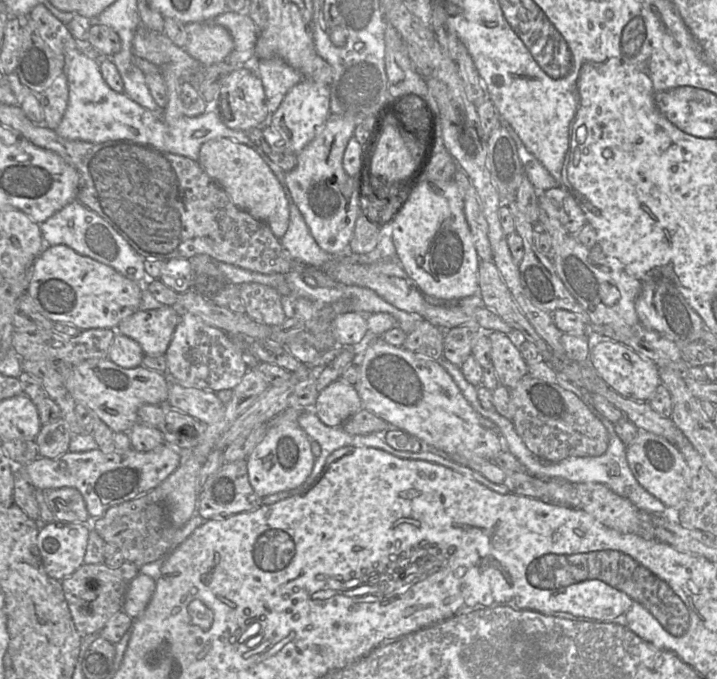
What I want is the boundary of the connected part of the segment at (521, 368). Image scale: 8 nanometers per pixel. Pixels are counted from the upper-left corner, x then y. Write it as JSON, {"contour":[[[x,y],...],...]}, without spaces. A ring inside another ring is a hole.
{"contour":[[[493,331],[488,338],[491,342],[492,365],[498,381],[500,385],[511,389],[529,373],[528,364],[505,333]]]}

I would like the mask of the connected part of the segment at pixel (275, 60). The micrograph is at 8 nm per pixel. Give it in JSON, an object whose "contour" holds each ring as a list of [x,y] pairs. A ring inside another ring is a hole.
{"contour":[[[278,57],[258,59],[258,68],[268,112],[272,115],[288,91],[302,81],[303,75]]]}

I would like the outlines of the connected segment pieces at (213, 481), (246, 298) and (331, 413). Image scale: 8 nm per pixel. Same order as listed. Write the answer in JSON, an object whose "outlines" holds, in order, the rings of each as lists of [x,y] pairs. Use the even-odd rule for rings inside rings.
{"outlines":[[[[247,460],[224,462],[198,495],[197,514],[204,521],[259,508],[262,498],[250,485]]],[[[246,283],[240,285],[239,293],[245,313],[253,320],[277,326],[287,318],[281,304],[281,295],[275,288],[260,283]]],[[[339,378],[319,392],[313,411],[325,425],[337,427],[362,408],[355,387]]]]}

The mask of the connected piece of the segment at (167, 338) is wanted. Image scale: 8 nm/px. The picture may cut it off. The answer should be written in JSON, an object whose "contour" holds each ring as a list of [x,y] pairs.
{"contour":[[[169,305],[138,310],[122,320],[116,331],[138,342],[144,355],[165,355],[181,313],[177,306]]]}

